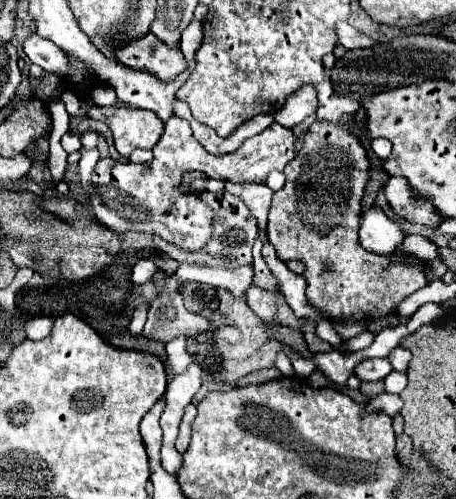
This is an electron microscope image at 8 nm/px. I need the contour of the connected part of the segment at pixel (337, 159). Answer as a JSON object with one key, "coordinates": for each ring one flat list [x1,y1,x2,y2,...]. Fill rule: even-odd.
{"coordinates":[[343,115,339,123,327,123,327,153,297,153,297,157,285,167,283,173,287,183,283,189,273,193,267,223,267,237,271,237,279,259,283,263,301,261,305,265,303,277,307,281,305,295,309,303,327,319,337,323,359,323,397,315,397,305,429,283,425,261,401,253,377,255,365,251,359,243,359,223,363,217,361,199,369,181,371,163,365,147,349,129,353,119,355,115]]}

